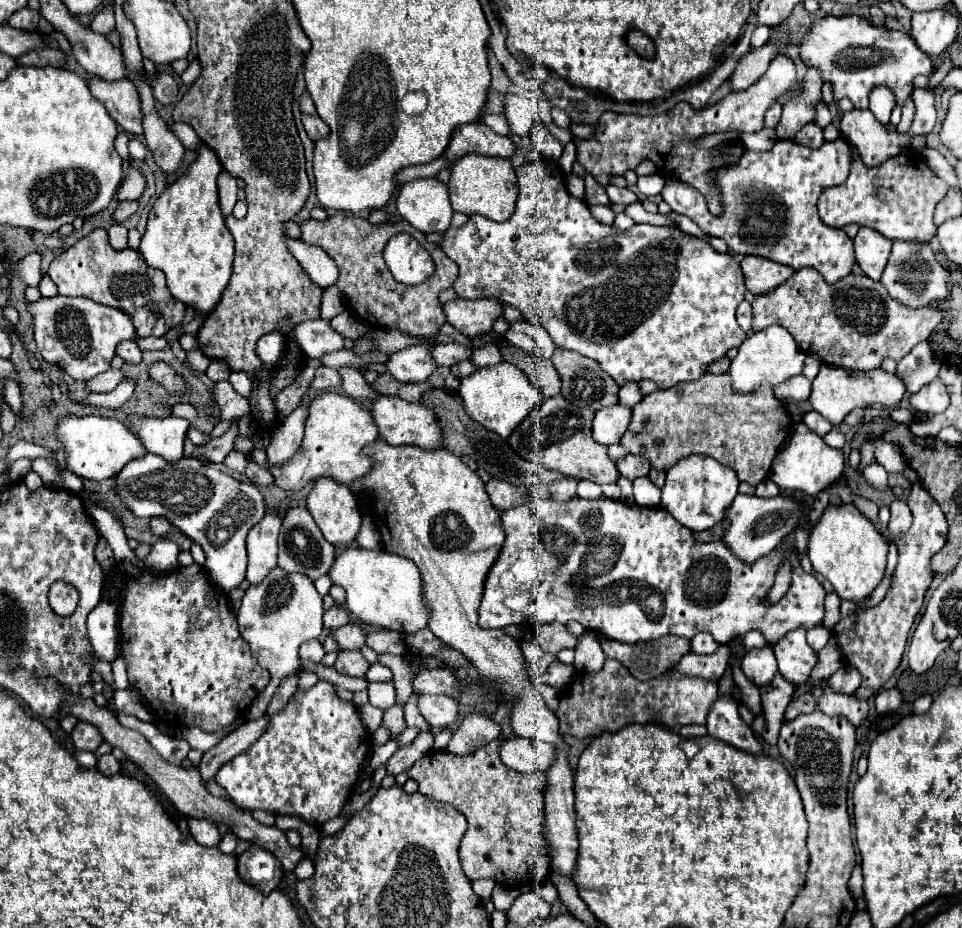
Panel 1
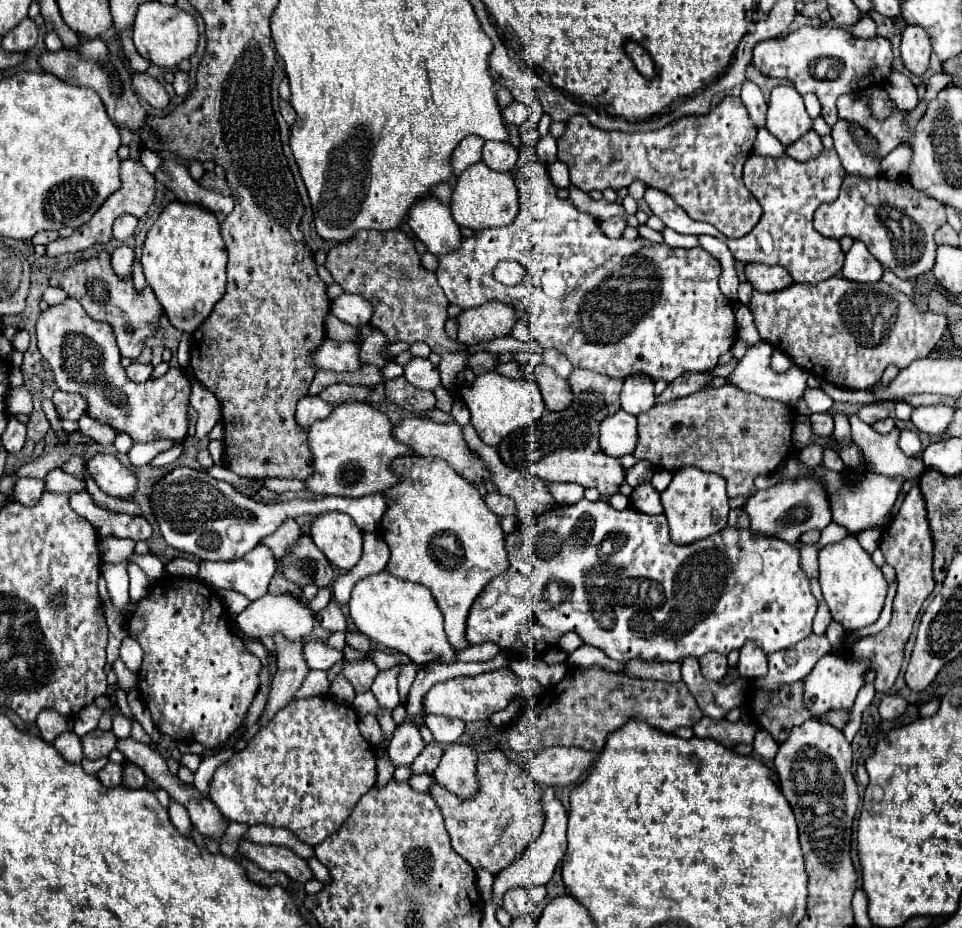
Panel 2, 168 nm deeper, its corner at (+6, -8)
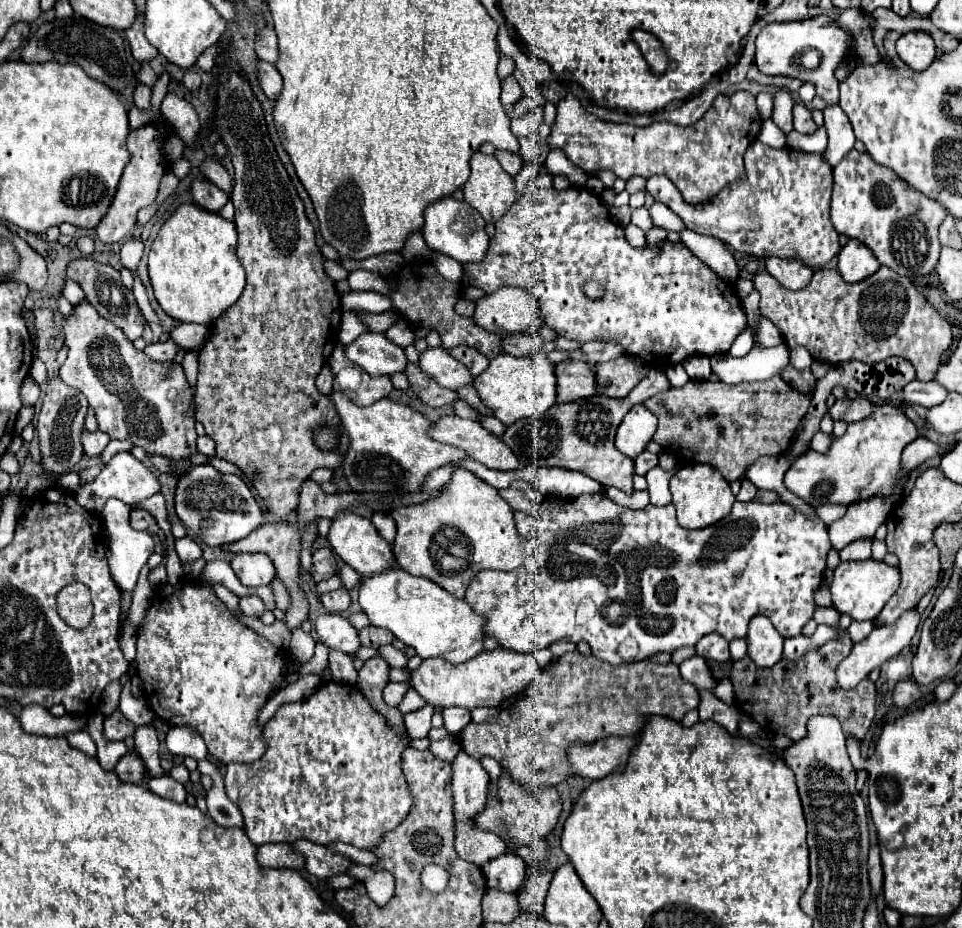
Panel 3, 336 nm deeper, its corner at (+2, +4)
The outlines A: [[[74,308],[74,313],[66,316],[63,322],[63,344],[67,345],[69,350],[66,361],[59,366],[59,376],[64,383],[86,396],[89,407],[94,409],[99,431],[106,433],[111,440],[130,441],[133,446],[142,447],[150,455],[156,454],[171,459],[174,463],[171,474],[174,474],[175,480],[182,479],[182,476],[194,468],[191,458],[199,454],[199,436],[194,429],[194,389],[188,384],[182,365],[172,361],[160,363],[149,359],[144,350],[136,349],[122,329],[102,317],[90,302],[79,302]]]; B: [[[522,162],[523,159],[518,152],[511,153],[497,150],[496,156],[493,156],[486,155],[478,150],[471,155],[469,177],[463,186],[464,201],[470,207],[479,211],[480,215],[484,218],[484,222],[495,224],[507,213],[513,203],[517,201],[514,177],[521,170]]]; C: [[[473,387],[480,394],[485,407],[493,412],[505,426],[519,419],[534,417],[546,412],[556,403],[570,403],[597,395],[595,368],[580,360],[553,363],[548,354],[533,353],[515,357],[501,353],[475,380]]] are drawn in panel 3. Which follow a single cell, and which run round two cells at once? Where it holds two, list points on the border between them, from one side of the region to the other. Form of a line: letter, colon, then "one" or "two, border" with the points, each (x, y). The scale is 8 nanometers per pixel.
A: one
B: two, border (496, 156), (497, 162), (513, 178)
C: two, border (555, 364), (554, 376), (556, 378), (557, 402)

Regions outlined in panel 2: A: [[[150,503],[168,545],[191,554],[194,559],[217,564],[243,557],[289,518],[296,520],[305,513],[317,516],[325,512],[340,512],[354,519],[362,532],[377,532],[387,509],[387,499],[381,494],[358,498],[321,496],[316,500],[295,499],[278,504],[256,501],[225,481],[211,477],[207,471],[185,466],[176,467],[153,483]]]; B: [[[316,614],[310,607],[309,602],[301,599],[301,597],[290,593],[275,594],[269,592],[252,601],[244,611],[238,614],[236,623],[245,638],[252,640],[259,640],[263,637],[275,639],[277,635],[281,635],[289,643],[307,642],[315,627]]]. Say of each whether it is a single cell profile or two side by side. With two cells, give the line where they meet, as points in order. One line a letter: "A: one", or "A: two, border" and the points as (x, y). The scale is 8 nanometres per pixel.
A: one
B: one

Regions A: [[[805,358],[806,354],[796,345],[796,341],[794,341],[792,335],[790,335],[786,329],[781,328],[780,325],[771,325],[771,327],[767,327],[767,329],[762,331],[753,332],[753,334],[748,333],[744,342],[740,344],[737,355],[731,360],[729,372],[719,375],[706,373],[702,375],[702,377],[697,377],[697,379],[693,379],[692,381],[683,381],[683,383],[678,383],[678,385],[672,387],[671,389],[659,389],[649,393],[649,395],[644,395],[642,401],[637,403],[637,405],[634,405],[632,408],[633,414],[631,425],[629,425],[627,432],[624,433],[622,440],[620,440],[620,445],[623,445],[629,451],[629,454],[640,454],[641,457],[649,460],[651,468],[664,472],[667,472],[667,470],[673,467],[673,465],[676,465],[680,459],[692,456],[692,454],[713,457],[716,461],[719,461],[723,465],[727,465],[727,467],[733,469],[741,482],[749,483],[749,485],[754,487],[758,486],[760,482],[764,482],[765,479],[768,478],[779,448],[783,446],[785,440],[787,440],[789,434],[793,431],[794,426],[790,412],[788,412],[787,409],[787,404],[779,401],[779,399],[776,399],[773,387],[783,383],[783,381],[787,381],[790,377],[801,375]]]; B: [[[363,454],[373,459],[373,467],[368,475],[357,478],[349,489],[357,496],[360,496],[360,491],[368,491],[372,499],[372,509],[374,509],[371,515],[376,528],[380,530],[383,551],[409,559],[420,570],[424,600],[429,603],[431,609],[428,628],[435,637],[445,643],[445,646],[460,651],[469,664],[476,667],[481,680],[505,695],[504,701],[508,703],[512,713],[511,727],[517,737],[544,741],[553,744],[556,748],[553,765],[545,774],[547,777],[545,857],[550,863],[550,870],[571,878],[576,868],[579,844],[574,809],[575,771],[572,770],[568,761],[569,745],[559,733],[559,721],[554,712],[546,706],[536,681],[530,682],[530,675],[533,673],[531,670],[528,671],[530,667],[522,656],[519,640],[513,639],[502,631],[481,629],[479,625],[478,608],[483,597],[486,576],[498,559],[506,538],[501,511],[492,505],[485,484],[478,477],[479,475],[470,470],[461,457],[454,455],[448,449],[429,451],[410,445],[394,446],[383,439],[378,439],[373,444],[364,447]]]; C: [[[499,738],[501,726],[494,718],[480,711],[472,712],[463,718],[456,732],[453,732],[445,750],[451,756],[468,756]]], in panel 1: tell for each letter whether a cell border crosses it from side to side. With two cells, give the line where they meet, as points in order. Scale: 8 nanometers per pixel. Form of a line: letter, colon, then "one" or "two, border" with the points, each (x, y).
A: two, border (729, 372), (732, 385), (738, 392), (749, 392), (763, 381), (766, 381), (772, 387)
B: one
C: one

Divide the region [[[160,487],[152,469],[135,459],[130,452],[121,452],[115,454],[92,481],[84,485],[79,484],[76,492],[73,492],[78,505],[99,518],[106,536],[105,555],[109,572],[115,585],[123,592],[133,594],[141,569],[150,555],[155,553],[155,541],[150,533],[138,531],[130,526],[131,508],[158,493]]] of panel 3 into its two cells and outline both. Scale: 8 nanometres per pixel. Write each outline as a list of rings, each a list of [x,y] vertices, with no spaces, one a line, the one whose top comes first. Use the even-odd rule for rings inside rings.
[[[121,452],[115,454],[115,457],[105,464],[102,471],[92,481],[84,483],[84,485],[79,484],[73,495],[78,505],[99,517],[104,504],[106,504],[106,500],[109,500],[110,497],[114,497],[133,507],[158,493],[161,489],[160,487],[160,482],[152,469],[148,468],[138,459],[135,459],[130,452]]]
[[[110,497],[106,500],[104,508],[98,517],[106,536],[105,555],[107,555],[109,572],[115,585],[123,592],[133,594],[136,588],[136,581],[144,564],[154,552],[154,539],[150,533],[141,532],[130,526],[130,511],[131,506],[124,502]]]

